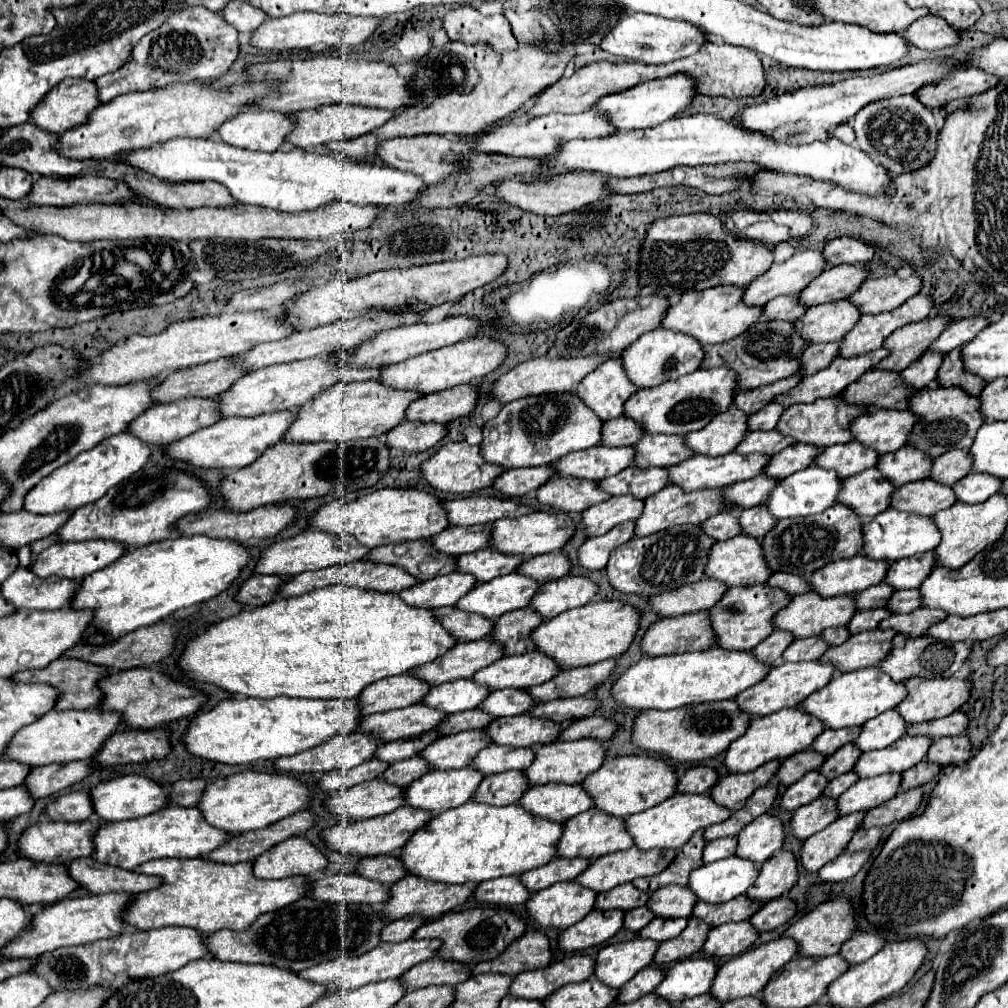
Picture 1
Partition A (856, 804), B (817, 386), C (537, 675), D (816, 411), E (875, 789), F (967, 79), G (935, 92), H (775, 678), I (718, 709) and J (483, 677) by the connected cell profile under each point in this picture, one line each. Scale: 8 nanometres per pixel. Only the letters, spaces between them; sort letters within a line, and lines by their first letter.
A E
B
C J
D
F G
H
I

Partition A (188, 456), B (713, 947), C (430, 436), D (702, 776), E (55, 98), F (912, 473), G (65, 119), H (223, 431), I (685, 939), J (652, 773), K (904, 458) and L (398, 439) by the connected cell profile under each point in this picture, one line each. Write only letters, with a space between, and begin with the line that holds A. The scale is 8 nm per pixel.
A H
B
C L
D
E G
F K
I
J

